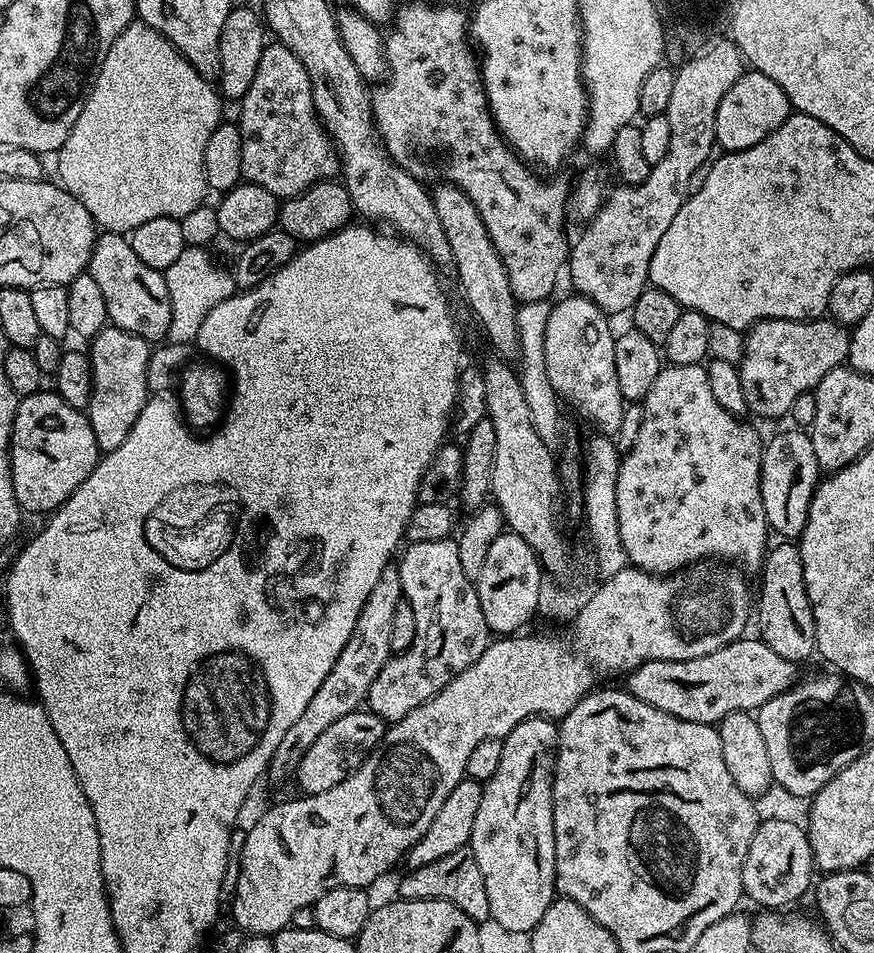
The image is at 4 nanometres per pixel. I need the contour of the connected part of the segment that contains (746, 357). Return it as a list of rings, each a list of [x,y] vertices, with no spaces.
[[[831,318],[759,320],[747,329],[744,353],[738,365],[748,412],[756,416],[787,417],[794,398],[815,390],[830,370],[847,361],[851,341],[849,329]]]

